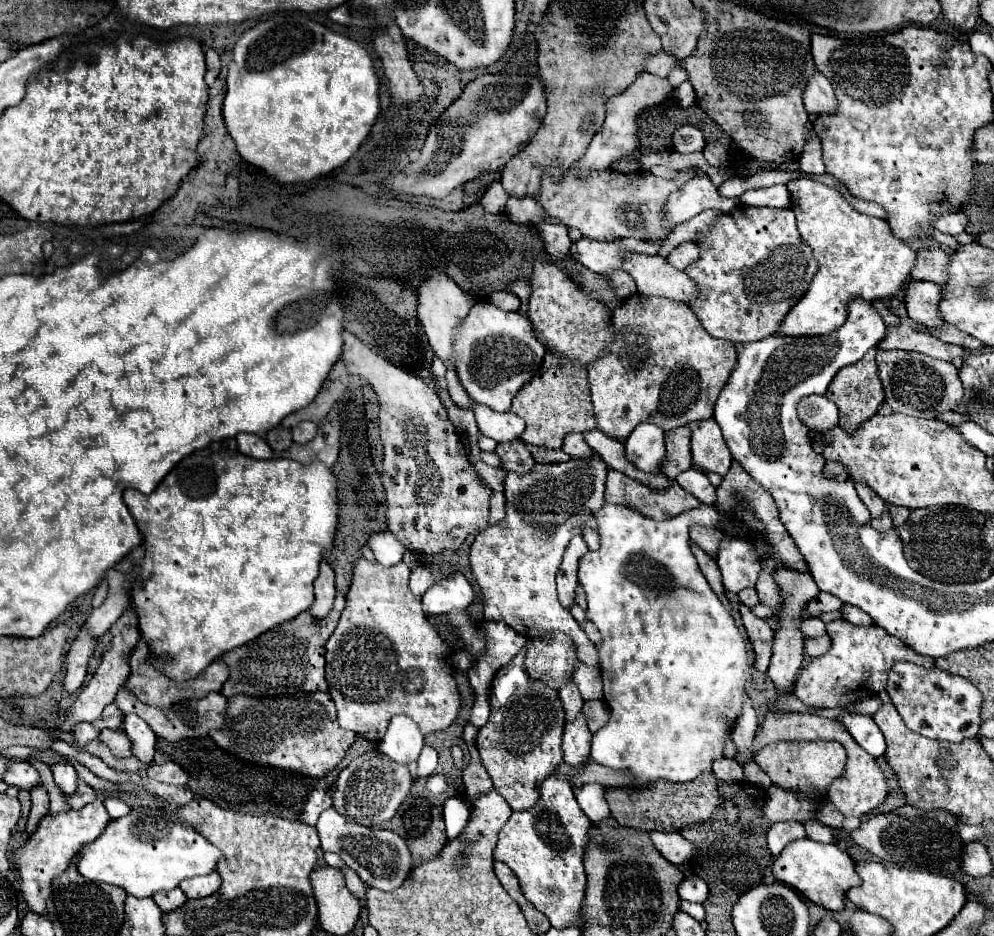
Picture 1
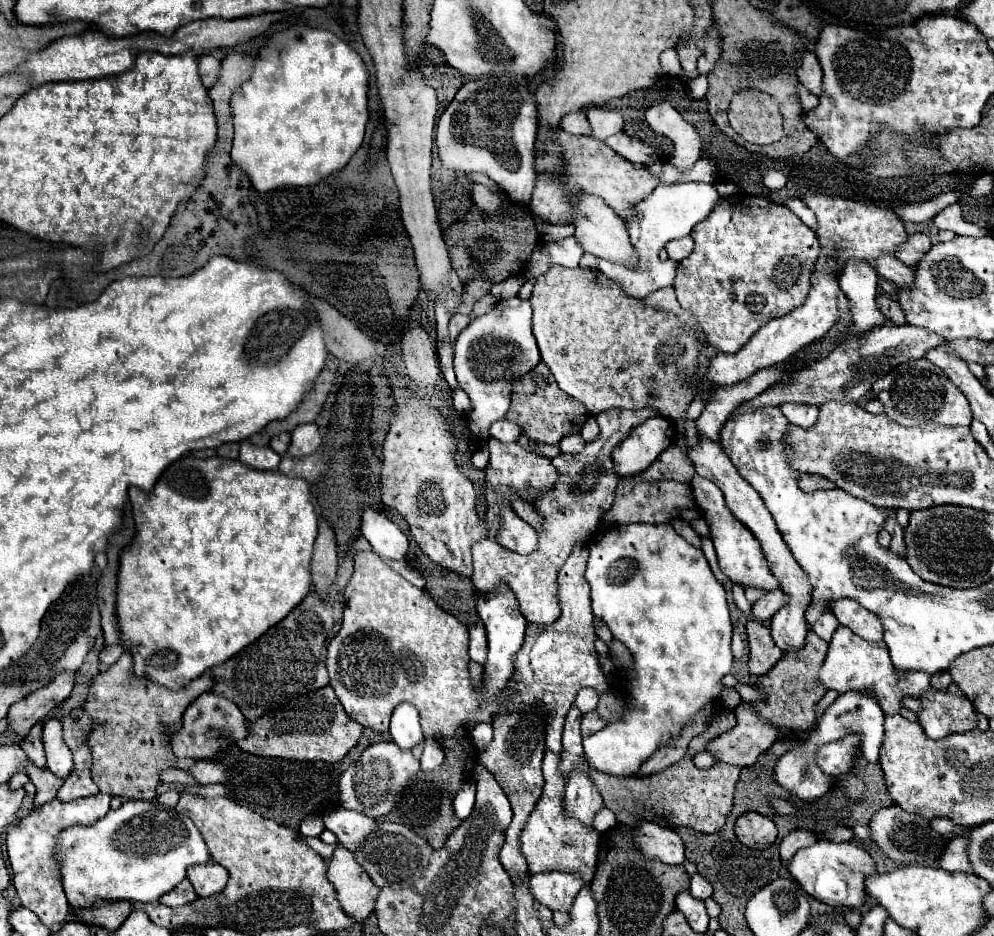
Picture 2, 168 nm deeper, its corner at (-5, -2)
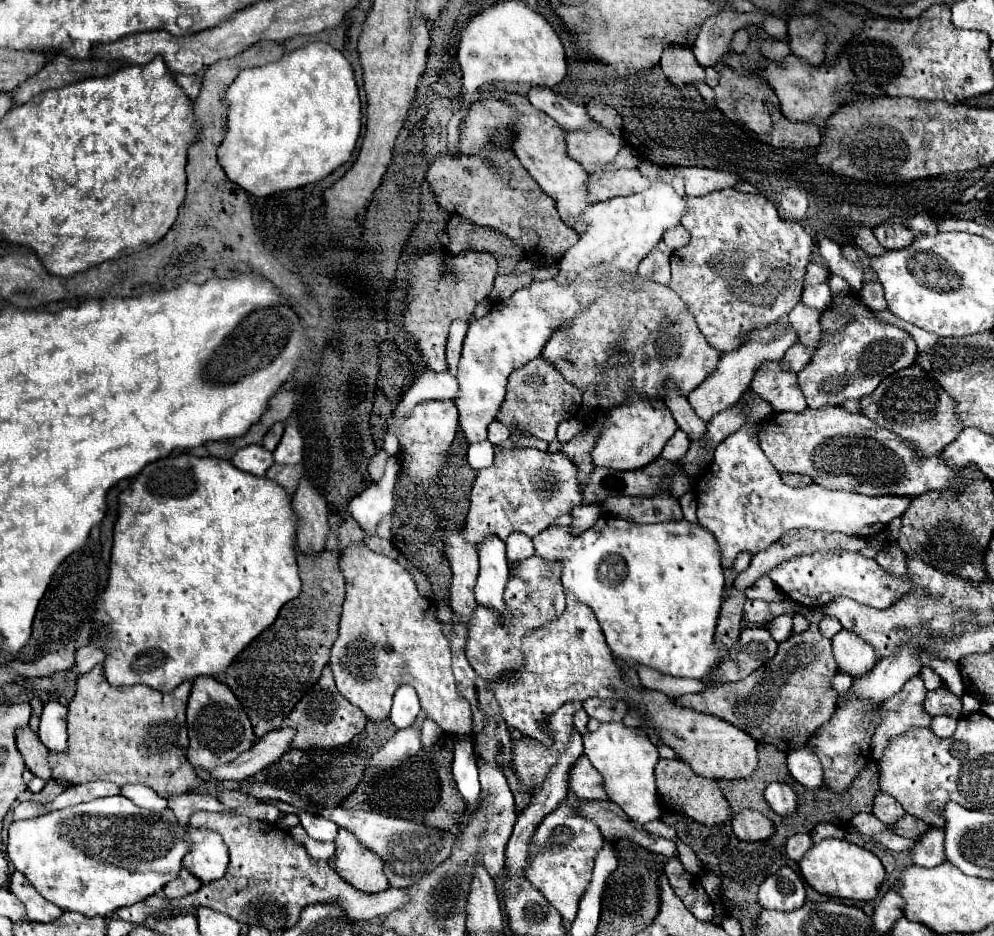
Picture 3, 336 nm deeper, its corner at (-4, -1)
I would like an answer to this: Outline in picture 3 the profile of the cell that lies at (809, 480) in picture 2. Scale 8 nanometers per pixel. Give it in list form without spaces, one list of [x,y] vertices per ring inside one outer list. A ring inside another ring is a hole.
[[[781,474],[781,478],[783,478],[785,484],[789,484],[789,486],[797,486],[797,488],[807,486],[807,484],[813,484],[813,480],[811,480],[809,476],[799,476],[799,474]]]

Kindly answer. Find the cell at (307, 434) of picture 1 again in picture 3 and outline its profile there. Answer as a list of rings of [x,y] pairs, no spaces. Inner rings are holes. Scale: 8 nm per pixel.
[[[287,426],[279,446],[273,450],[277,464],[299,464],[303,460],[303,438],[295,426]]]

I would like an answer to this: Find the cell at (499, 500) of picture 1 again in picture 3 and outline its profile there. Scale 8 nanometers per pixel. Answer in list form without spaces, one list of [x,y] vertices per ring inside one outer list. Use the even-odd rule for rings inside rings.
[[[513,534],[511,538],[507,538],[505,544],[507,544],[507,558],[509,558],[509,562],[519,562],[519,560],[535,556],[533,542],[525,534]]]

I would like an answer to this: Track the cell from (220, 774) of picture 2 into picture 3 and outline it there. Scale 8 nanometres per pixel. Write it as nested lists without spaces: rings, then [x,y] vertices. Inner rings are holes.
[[[295,728],[273,730],[273,732],[265,734],[261,740],[257,740],[249,752],[243,752],[237,760],[233,760],[225,766],[213,768],[209,774],[217,780],[241,782],[241,780],[257,774],[265,766],[277,762],[291,748],[293,736],[295,736]]]

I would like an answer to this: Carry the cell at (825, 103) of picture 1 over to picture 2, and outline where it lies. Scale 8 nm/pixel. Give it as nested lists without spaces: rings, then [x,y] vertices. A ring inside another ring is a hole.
[[[808,51],[802,57],[802,67],[798,69],[798,79],[812,95],[820,97],[820,91],[822,91],[822,69],[820,69],[820,63],[818,63],[818,59],[816,59],[816,55],[812,51]]]

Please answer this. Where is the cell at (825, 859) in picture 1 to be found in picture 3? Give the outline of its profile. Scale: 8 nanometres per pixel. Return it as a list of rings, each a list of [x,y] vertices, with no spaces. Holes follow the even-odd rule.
[[[821,840],[811,846],[811,850],[799,862],[803,878],[821,894],[833,898],[849,898],[849,900],[873,900],[879,892],[881,882],[885,880],[885,868],[881,860],[847,840]]]

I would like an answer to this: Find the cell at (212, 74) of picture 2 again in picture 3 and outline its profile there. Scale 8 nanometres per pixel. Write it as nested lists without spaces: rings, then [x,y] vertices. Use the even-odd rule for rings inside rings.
[[[175,74],[175,80],[177,80],[177,86],[183,88],[183,92],[195,100],[197,94],[199,94],[199,88],[201,88],[201,76],[193,74],[193,76],[181,76],[181,74]]]

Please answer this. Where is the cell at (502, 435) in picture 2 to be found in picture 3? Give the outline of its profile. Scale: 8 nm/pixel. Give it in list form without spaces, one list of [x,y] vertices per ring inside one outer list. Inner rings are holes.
[[[493,420],[489,426],[489,442],[491,444],[503,444],[507,438],[509,438],[509,428],[505,424]]]

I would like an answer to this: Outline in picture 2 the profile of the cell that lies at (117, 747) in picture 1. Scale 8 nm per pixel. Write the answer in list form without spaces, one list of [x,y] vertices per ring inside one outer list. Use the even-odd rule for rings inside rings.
[[[124,651],[112,667],[94,679],[88,691],[84,709],[94,717],[94,721],[98,721],[88,737],[92,751],[92,781],[102,793],[112,797],[152,801],[156,797],[156,787],[160,785],[158,773],[174,767],[168,733],[180,729],[180,717],[186,707],[196,697],[210,691],[214,679],[204,673],[186,687],[172,691],[164,685],[148,681],[146,677],[134,675],[132,665],[132,655]]]

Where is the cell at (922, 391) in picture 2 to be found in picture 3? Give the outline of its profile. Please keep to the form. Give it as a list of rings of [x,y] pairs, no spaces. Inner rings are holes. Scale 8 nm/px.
[[[917,364],[887,376],[867,398],[859,400],[859,406],[867,418],[909,440],[921,456],[937,454],[963,430],[955,418],[951,396]]]

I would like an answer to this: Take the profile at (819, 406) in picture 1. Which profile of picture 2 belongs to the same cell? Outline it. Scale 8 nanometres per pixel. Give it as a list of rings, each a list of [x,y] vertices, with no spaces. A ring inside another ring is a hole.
[[[782,403],[782,413],[788,417],[792,425],[798,425],[802,429],[810,429],[816,423],[816,417],[820,413],[820,407],[800,403]]]

